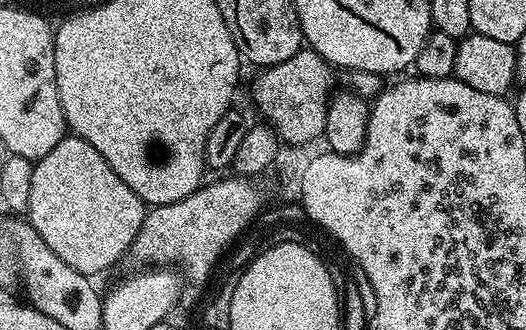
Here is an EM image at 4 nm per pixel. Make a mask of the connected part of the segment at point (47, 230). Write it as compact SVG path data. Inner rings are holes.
M76 135L63 137L56 147L52 147L52 151L48 151L48 155L34 162L32 192L26 208L29 223L56 256L80 273L102 273L112 268L122 256L127 256L147 212L148 207L140 195L136 195L136 191L132 191L132 187L128 187L128 183L124 183L124 179L120 179L120 175L116 175L108 163L104 163L104 155L100 155L92 143Z

